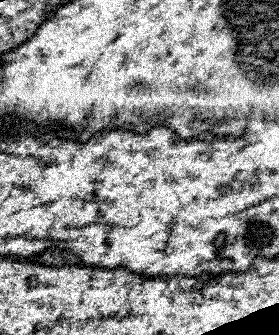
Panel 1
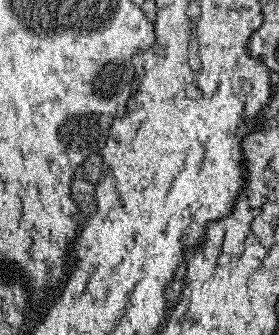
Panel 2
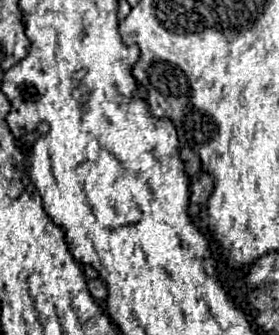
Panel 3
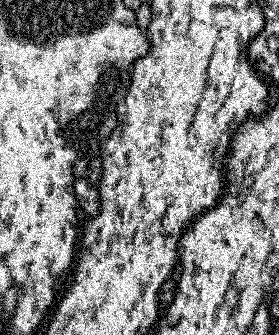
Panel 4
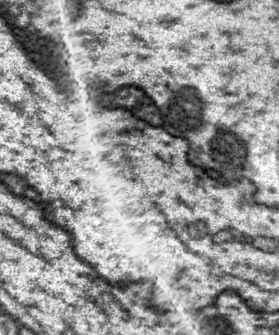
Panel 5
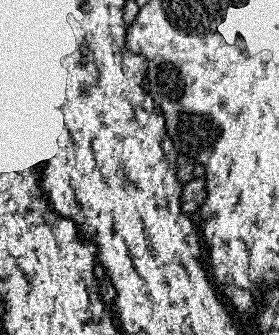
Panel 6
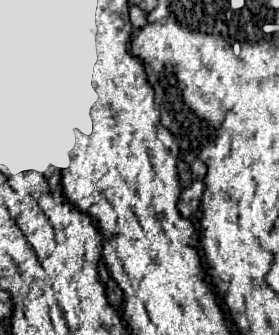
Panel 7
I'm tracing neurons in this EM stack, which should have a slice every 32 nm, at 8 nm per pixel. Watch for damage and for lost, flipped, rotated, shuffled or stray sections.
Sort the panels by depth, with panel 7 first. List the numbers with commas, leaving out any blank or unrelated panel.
7, 4, 6, 2, 5, 3, 1

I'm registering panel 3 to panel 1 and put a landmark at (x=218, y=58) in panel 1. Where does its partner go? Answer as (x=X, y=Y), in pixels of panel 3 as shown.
(x=198, y=47)

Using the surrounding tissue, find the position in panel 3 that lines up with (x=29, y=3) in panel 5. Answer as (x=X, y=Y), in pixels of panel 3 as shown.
(x=278, y=316)

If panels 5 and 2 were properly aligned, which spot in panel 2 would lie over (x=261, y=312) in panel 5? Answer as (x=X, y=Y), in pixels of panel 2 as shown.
(x=260, y=11)

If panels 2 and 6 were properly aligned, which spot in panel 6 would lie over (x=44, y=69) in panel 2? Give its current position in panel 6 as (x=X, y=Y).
(x=234, y=69)

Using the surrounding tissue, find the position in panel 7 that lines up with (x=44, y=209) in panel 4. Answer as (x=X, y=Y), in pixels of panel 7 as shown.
(x=234, y=209)

